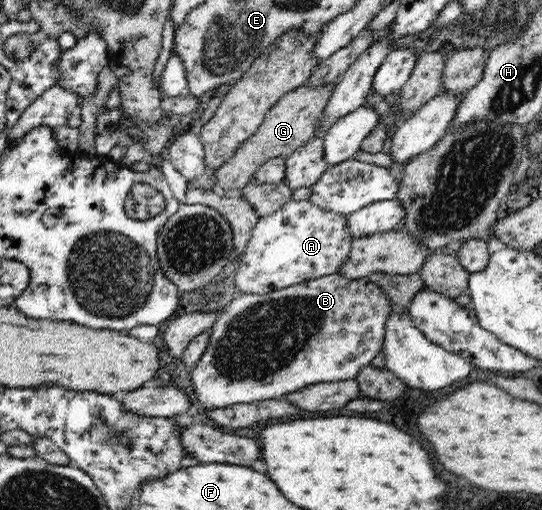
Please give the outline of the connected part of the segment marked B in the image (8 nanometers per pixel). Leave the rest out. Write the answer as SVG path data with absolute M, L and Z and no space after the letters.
M340 273L310 279L309 281L304 281L303 283L289 286L282 290L269 292L268 294L241 294L239 297L232 299L218 314L213 324L212 333L209 335L208 346L206 346L202 358L199 358L196 366L188 369L194 395L202 407L210 410L233 406L233 404L240 402L252 403L266 399L280 399L284 394L290 394L290 392L294 392L298 388L304 388L304 386L310 386L310 384L338 382L354 378L354 376L357 376L358 370L370 365L382 350L386 318L388 318L388 312L390 312L390 303L388 303L388 297L386 296L387 294L376 284L369 281L368 277L360 280L350 280L342 277Z

